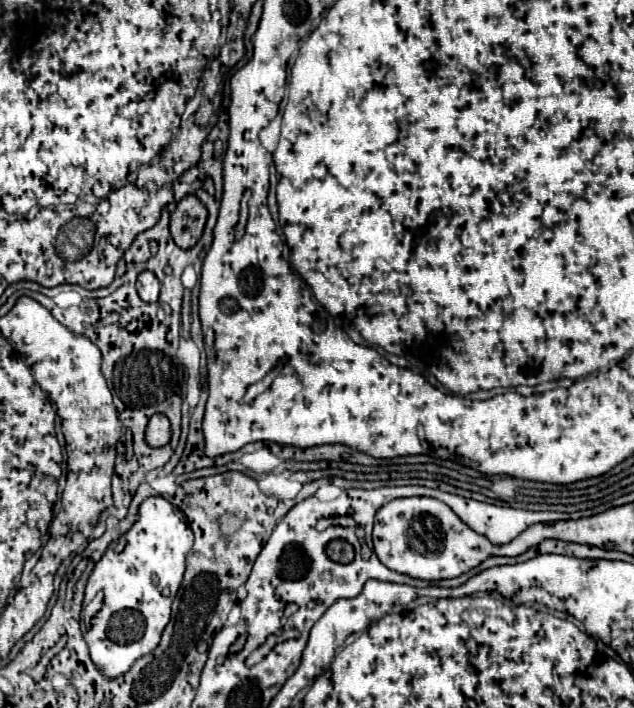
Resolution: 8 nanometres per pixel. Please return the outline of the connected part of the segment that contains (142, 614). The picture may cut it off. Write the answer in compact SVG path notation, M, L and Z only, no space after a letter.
M151 496L141 502L139 518L129 528L129 532L125 532L125 538L127 538L127 544L123 552L117 554L113 548L109 548L103 554L103 558L95 564L85 590L85 604L91 602L99 592L103 592L101 610L91 618L91 628L83 634L83 638L89 644L91 660L101 670L101 674L109 680L125 674L135 660L149 654L159 644L161 632L169 622L171 602L183 580L185 558L193 548L193 532L189 528L187 516L161 496Z

